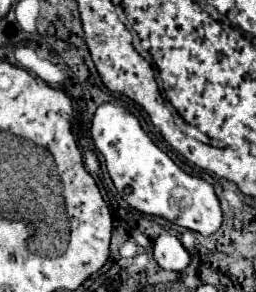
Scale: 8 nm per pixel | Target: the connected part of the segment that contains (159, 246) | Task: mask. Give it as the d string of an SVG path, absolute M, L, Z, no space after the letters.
M162 233L154 241L154 259L166 271L184 271L190 263L188 251L182 247L180 239L170 233Z

